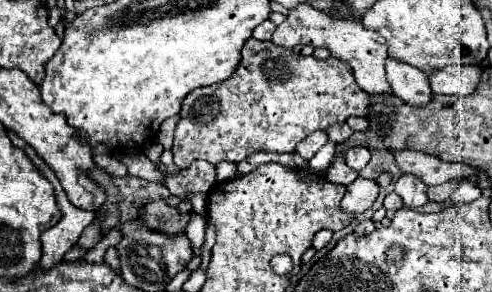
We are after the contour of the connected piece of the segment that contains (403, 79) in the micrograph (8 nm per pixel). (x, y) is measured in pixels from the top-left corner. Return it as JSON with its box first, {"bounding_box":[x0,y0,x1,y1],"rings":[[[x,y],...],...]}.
{"bounding_box":[386,59,432,107],"rings":[[[386,59],[386,77],[392,85],[396,97],[400,97],[406,105],[424,107],[432,99],[432,89],[428,75],[422,75],[416,67],[408,63],[398,63],[396,59]]]}

